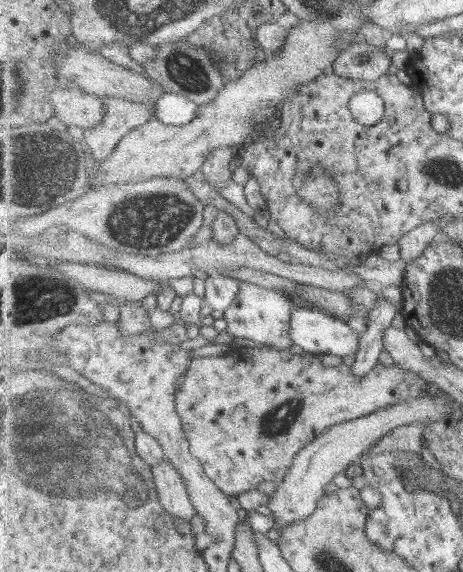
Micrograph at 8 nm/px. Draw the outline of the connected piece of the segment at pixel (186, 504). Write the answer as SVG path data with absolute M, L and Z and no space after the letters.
M168 459L163 464L155 465L155 483L159 495L163 497L161 501L171 515L189 520L197 514L183 475Z

